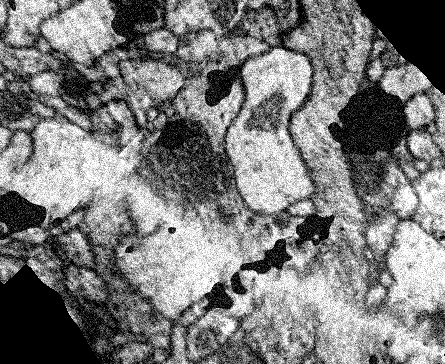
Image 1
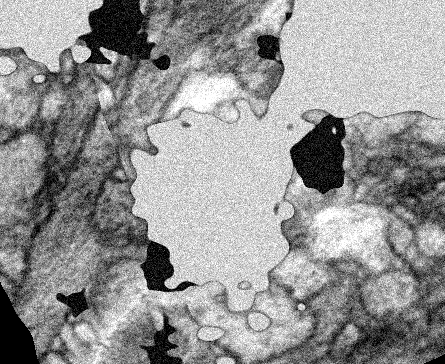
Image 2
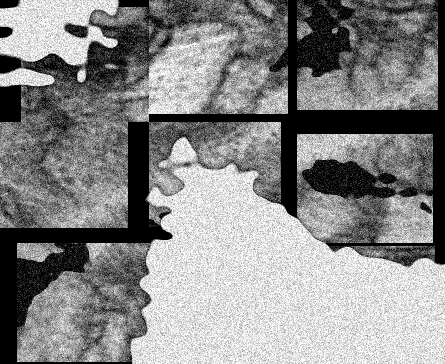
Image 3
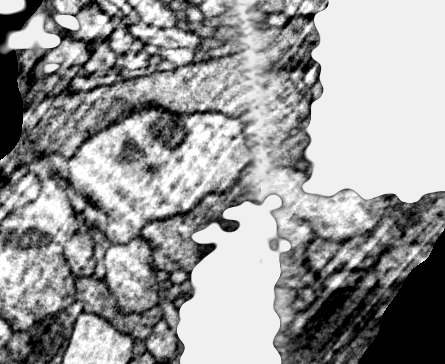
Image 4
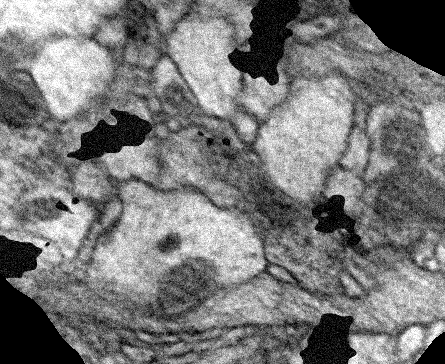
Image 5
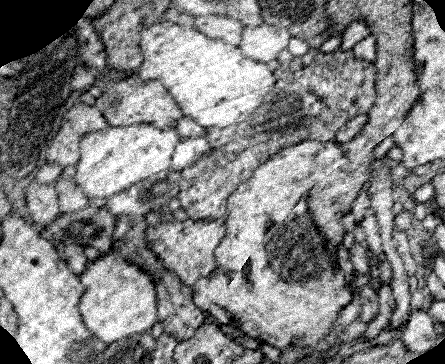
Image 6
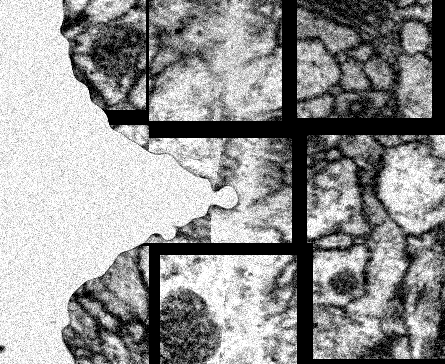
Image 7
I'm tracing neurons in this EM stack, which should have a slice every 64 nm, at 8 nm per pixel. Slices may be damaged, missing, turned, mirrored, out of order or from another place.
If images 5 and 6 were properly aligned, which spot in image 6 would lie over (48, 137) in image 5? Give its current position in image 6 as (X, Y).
(166, 330)

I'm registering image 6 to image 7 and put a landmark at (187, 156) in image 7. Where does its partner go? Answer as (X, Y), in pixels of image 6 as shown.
(209, 88)

